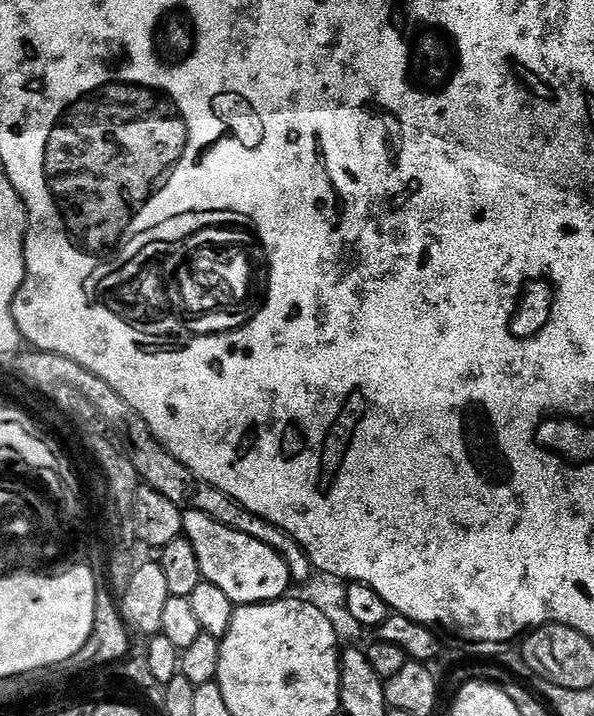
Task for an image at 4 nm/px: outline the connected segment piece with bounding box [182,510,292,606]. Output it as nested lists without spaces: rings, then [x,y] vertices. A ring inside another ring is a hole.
[[[191,510],[185,511],[182,536],[183,539],[190,542],[190,546],[194,546],[194,554],[198,554],[198,566],[202,566],[205,581],[218,586],[218,590],[223,590],[226,593],[226,598],[230,598],[237,606],[266,604],[270,600],[281,599],[287,593],[284,591],[292,584],[292,576],[288,572],[286,562],[277,552],[270,550],[270,546],[266,546],[246,534],[238,534],[238,530],[230,530],[230,526],[222,526],[222,522],[218,522],[206,514]]]

